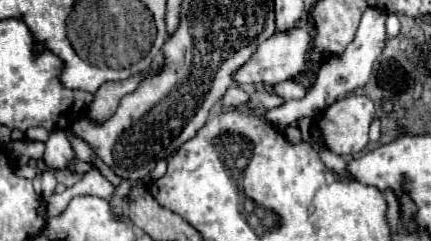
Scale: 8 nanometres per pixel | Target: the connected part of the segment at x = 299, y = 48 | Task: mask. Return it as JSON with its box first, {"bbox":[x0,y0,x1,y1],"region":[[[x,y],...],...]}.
{"bbox":[233,21,311,85],"region":[[[300,21],[289,31],[275,31],[267,41],[263,41],[257,51],[251,55],[251,59],[233,73],[233,81],[237,85],[261,85],[261,83],[281,83],[287,79],[293,79],[299,71],[307,65],[307,55],[311,49],[311,35],[307,29],[307,23]]]}

